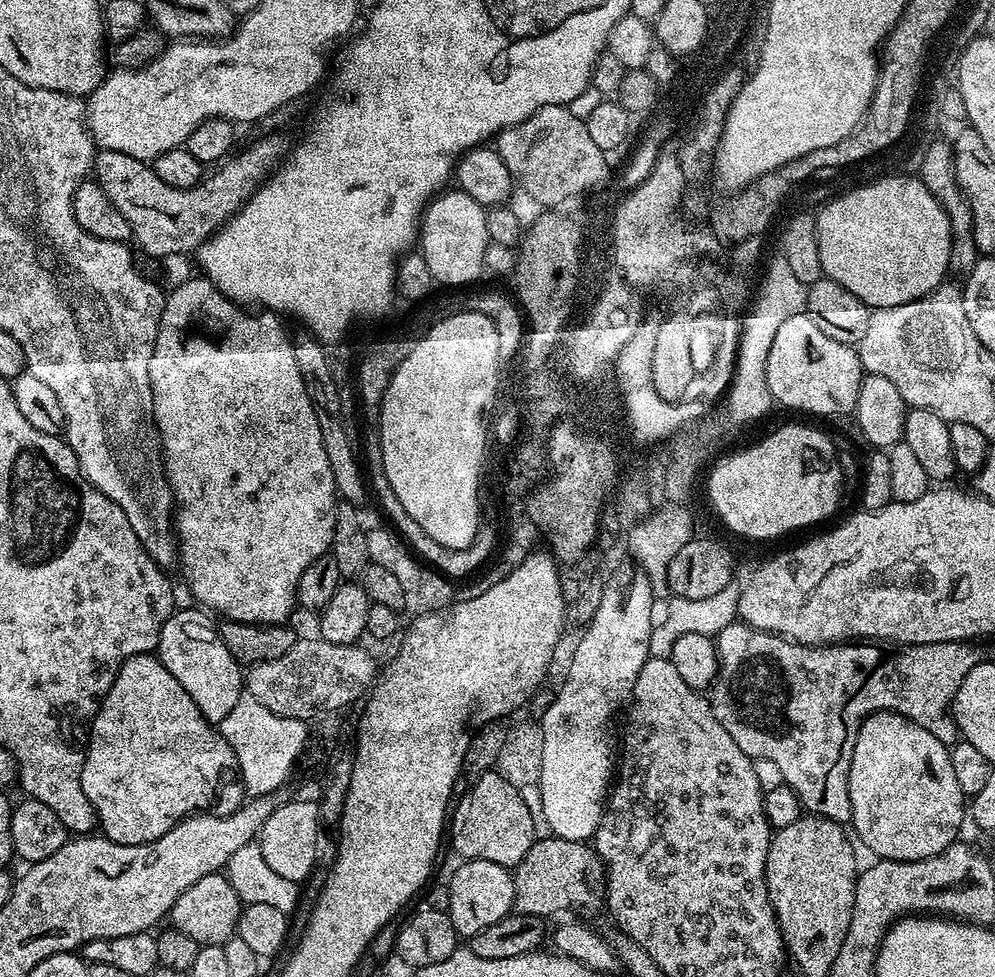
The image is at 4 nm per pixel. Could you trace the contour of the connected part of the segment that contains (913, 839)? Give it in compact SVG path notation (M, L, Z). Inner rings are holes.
M874 712L864 718L858 730L848 765L852 807L850 828L855 839L859 843L861 840L873 852L873 857L882 860L925 860L942 854L951 844L957 843L959 836L956 835L964 820L966 824L966 798L962 790L958 790L958 781L954 779L949 745L938 742L930 730L922 730L922 726L896 712Z

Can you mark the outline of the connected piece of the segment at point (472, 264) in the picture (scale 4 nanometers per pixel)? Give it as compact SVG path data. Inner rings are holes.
M445 190L435 197L424 210L418 248L430 266L433 281L444 284L468 284L485 271L484 251L490 243L486 230L485 208L470 194L459 190Z

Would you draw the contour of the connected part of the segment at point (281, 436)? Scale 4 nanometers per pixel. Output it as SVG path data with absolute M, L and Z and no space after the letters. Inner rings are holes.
M199 279L188 280L165 295L164 309L154 342L154 354L150 354L152 422L156 435L160 437L164 476L172 488L178 564L179 567L184 567L184 580L188 583L193 598L197 600L195 603L203 606L209 613L247 624L282 624L289 619L287 616L292 611L297 611L298 578L302 578L302 573L306 566L310 566L310 562L331 549L338 503L334 474L330 470L330 458L326 458L326 446L322 446L322 430L318 426L318 418L314 414L302 370L298 370L298 358L294 358L293 337L284 333L284 328L280 325L281 317L267 310L249 310L236 304L223 296L208 279Z

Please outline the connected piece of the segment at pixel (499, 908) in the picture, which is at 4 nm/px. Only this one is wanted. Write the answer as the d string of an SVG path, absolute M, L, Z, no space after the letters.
M464 860L461 868L446 884L449 892L447 914L454 922L457 937L471 938L486 926L494 926L494 922L502 922L502 918L513 915L516 898L512 872L498 862L485 860Z

